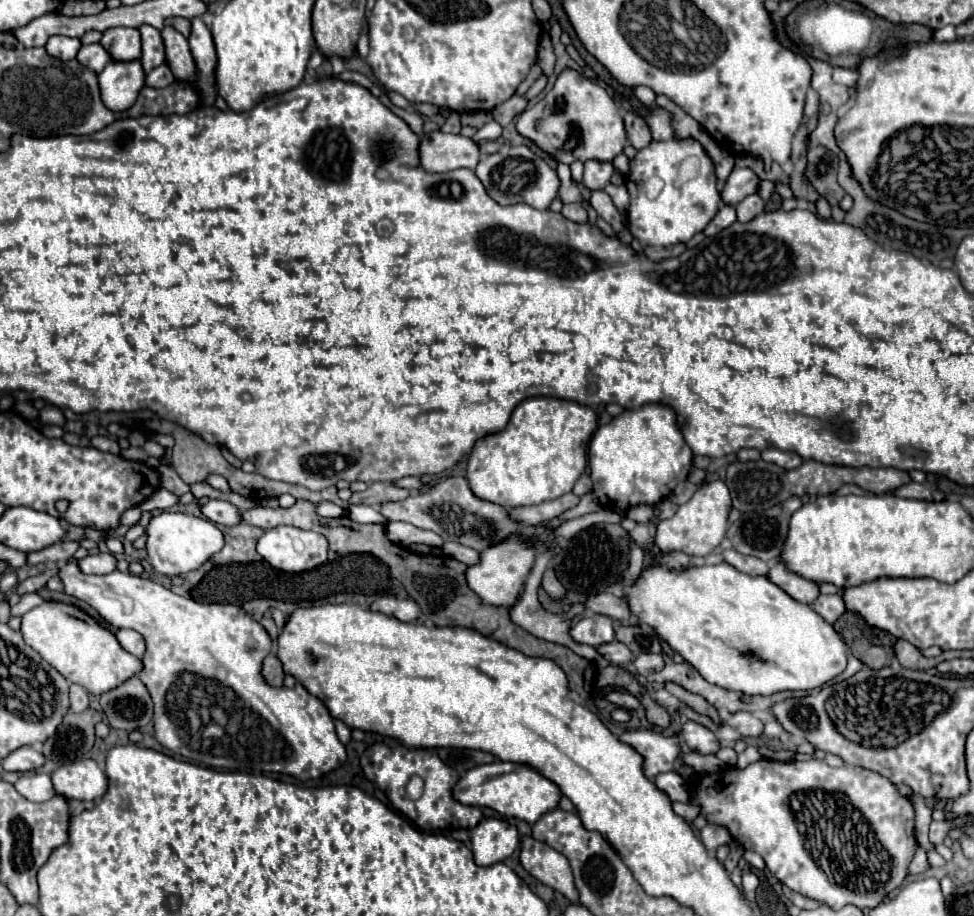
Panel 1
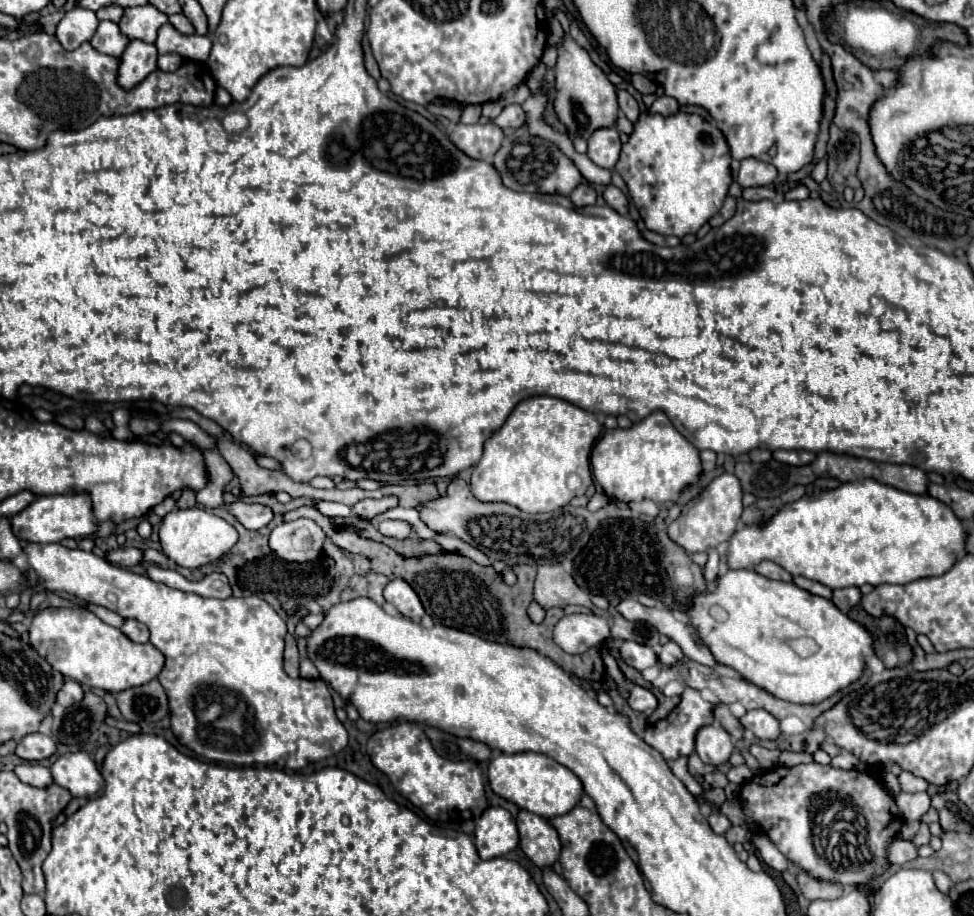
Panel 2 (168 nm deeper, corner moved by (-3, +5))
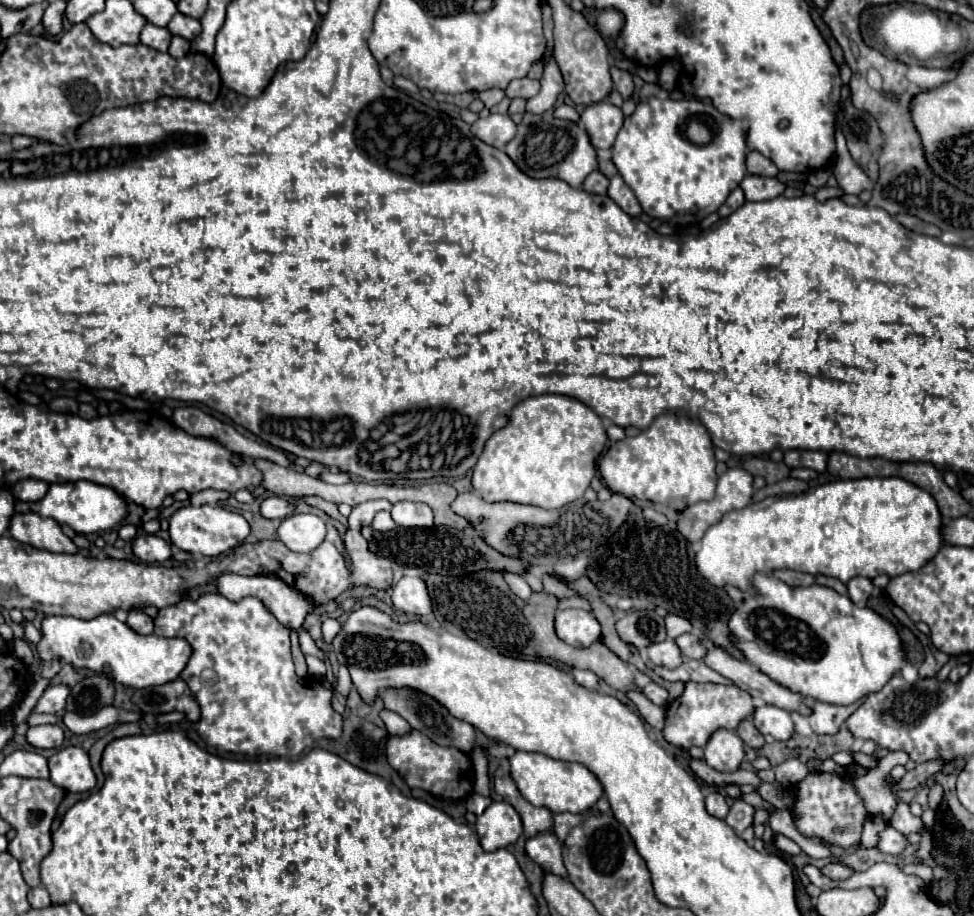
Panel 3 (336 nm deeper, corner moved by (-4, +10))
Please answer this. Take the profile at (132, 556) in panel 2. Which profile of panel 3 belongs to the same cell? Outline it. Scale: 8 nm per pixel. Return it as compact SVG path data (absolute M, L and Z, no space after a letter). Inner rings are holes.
M141 534L133 540L133 554L137 560L141 560L145 564L153 564L153 562L169 560L171 550L165 544L165 540L151 536L151 534Z

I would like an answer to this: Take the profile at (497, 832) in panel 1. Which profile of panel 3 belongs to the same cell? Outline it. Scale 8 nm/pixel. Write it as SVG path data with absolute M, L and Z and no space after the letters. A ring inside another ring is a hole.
M491 802L483 816L477 818L475 830L479 840L483 840L485 852L505 848L523 834L521 818L507 802Z

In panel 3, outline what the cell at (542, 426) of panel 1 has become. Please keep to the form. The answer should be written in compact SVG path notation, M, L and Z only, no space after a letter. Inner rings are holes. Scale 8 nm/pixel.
M541 394L519 402L507 426L493 432L473 468L473 490L485 502L519 502L557 510L589 488L595 460L607 444L603 420L583 402L561 394Z

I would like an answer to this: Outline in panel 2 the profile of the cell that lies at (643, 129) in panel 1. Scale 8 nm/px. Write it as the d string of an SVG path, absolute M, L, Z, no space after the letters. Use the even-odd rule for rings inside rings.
M624 89L618 91L618 105L620 105L622 113L624 113L632 123L634 123L634 119L638 119L638 115L640 115L638 103L636 103L636 99L634 99L628 91L624 91Z

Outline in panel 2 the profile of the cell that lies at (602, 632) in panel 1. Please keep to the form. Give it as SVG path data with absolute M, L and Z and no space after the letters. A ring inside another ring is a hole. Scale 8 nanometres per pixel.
M564 615L554 627L554 641L566 653L584 653L590 647L602 645L610 637L610 627L598 615Z

